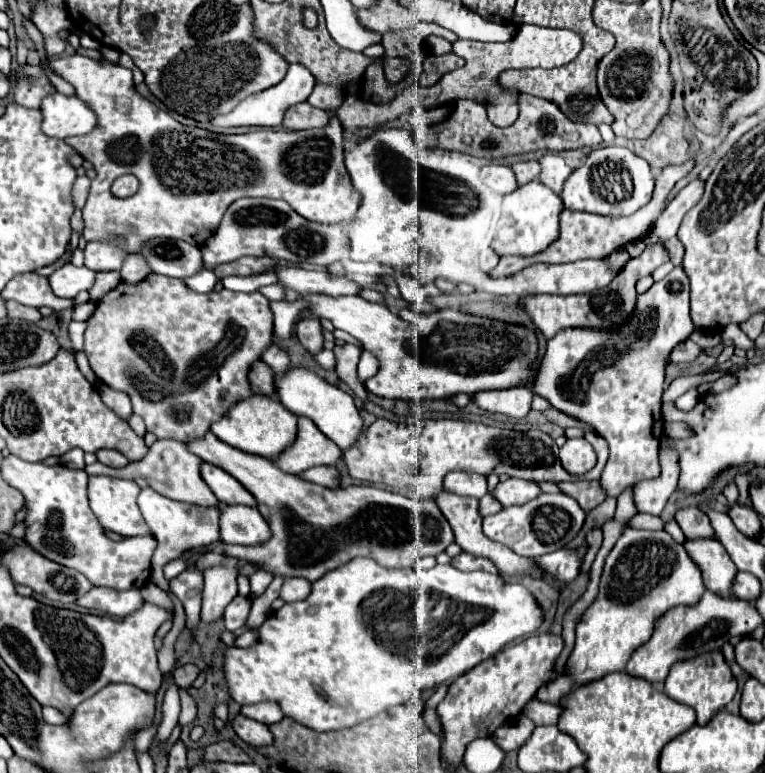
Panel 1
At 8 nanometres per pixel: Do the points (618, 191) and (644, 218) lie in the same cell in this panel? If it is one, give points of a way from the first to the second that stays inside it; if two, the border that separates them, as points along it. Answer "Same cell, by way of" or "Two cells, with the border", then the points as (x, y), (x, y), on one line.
Two cells, with the border (564, 208), (571, 211), (586, 211), (608, 216), (632, 215), (651, 200), (655, 184), (655, 173)

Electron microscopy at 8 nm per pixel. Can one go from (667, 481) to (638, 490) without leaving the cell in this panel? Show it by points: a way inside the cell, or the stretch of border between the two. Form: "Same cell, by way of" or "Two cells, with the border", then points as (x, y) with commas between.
Same cell, by way of (653, 485)

